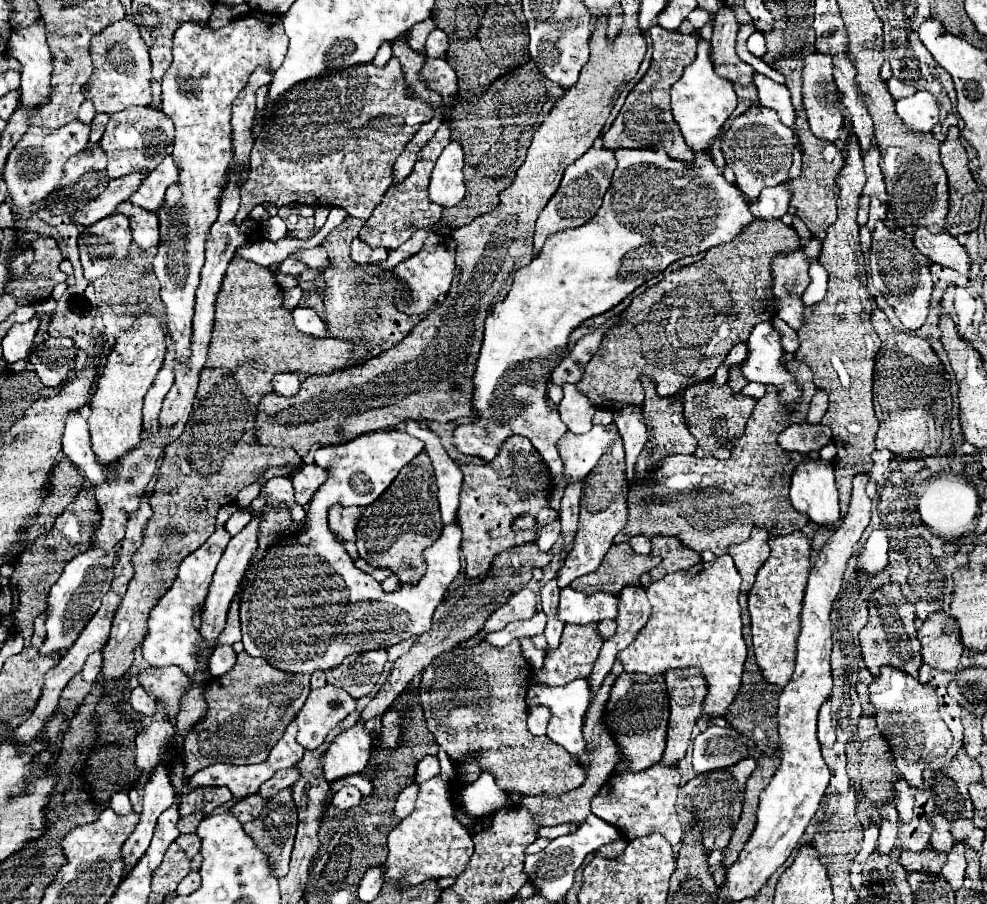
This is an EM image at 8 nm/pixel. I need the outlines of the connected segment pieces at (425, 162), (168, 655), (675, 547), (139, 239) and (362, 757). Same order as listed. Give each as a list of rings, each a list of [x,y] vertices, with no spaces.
[[[441,124],[437,134],[433,136],[433,140],[421,148],[419,158],[415,162],[415,170],[411,172],[409,178],[405,178],[403,184],[399,186],[391,186],[387,190],[387,194],[383,196],[383,202],[373,210],[371,218],[365,222],[363,230],[359,232],[359,238],[363,238],[363,242],[371,244],[371,246],[381,246],[387,250],[395,250],[399,248],[403,242],[407,242],[411,238],[413,232],[417,232],[419,228],[425,226],[433,226],[441,220],[441,212],[439,206],[431,206],[431,202],[427,202],[427,186],[429,186],[429,178],[433,172],[433,166],[441,154],[441,150],[451,142],[451,124]]]
[[[227,504],[219,508],[217,514],[217,524],[215,524],[215,532],[211,534],[211,538],[193,554],[189,554],[181,566],[179,566],[179,574],[173,582],[173,586],[169,588],[169,592],[165,594],[165,598],[159,600],[159,604],[151,610],[149,616],[149,634],[141,644],[141,651],[144,660],[153,666],[153,668],[167,667],[171,664],[179,666],[187,676],[193,676],[199,672],[199,666],[205,666],[203,660],[193,656],[193,650],[197,648],[199,636],[195,634],[193,628],[193,615],[195,609],[202,609],[208,594],[209,584],[211,584],[211,576],[215,572],[215,566],[221,558],[227,542],[229,542],[229,532],[225,530],[225,522],[229,520],[229,516],[235,512],[235,504]]]
[[[655,536],[655,538],[651,538],[651,542],[653,542],[651,556],[659,556],[661,558],[661,562],[649,572],[653,582],[661,580],[663,576],[667,576],[671,572],[687,570],[687,568],[695,566],[701,560],[699,552],[685,548],[677,538]]]
[[[127,200],[127,202],[121,202],[115,208],[113,214],[123,214],[123,216],[129,218],[133,240],[143,250],[149,250],[149,248],[159,244],[159,220],[157,220],[157,212],[143,210],[141,206],[135,206],[133,202]]]
[[[357,722],[353,728],[345,730],[329,746],[323,762],[323,774],[329,782],[335,782],[345,776],[363,772],[371,752],[371,736],[365,728],[365,722]]]

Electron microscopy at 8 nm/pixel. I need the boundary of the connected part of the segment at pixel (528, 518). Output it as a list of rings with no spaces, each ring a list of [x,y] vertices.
[[[525,514],[525,516],[519,516],[519,518],[513,522],[513,528],[515,530],[531,530],[531,528],[537,528],[537,520],[535,520],[535,516]]]

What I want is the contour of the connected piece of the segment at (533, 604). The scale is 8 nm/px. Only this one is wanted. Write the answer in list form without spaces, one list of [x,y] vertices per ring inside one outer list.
[[[529,588],[517,590],[499,610],[495,610],[495,612],[489,616],[489,620],[485,622],[485,628],[483,628],[477,636],[473,636],[471,640],[467,640],[465,644],[467,644],[469,648],[473,648],[475,644],[483,642],[483,636],[489,634],[491,630],[501,630],[501,628],[505,628],[509,622],[515,622],[515,620],[529,620],[531,616],[535,616],[537,604],[539,604],[539,600],[537,600],[537,594],[535,594],[535,592],[531,592]]]

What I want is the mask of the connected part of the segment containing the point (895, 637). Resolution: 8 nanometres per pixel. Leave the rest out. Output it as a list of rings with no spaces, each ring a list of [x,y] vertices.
[[[847,568],[847,572],[851,572],[855,578],[859,578],[859,584],[865,584],[867,590],[871,590],[871,596],[867,598],[869,620],[867,620],[865,628],[859,632],[859,644],[861,644],[863,660],[865,660],[869,672],[873,676],[879,676],[879,668],[889,664],[899,670],[905,670],[911,676],[917,676],[919,666],[921,666],[921,652],[919,652],[921,648],[915,638],[915,604],[903,596],[899,582],[887,582],[881,588],[877,588],[873,582],[873,588],[871,588],[871,578],[869,578],[869,574],[865,574],[865,570]]]

